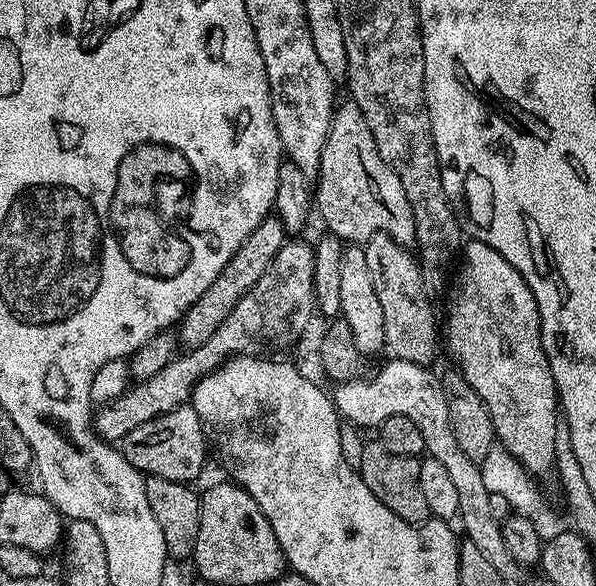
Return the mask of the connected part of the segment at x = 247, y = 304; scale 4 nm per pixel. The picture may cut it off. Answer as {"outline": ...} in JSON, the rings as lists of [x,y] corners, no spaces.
{"outline":[[[304,239],[285,240],[283,247],[274,255],[274,263],[266,267],[265,273],[242,295],[237,305],[225,321],[221,324],[208,342],[203,343],[196,349],[181,352],[172,361],[152,375],[150,379],[135,382],[118,399],[111,401],[109,405],[101,405],[94,413],[94,428],[97,435],[103,437],[109,443],[119,443],[134,427],[142,427],[142,423],[148,423],[150,419],[158,419],[170,411],[174,411],[180,405],[185,404],[192,396],[192,387],[200,382],[201,377],[208,373],[214,373],[225,361],[234,357],[251,357],[253,355],[276,355],[279,349],[288,349],[308,329],[308,324],[314,317],[314,302],[312,295],[314,291],[314,255],[315,248],[311,244],[300,241]]]}

